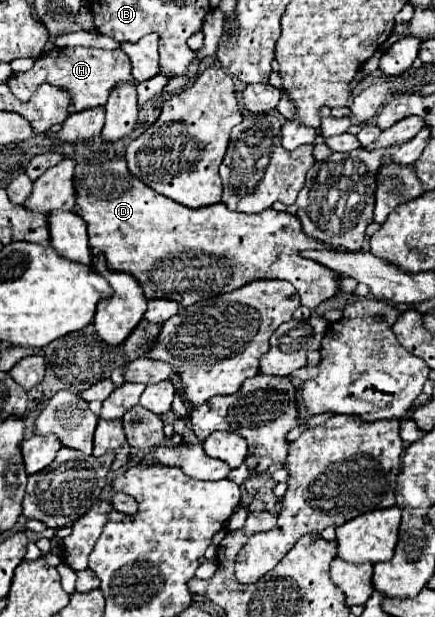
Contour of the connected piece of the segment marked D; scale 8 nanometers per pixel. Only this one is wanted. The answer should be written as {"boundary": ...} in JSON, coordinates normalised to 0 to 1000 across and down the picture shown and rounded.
{"boundary":[[[184,261],[175,267],[175,332],[170,345],[184,348],[202,365],[207,404],[211,410],[234,410],[248,423],[253,436],[294,439],[303,442],[317,459],[326,462],[336,481],[382,481],[405,485],[414,494],[432,498],[460,485],[497,481],[552,468],[556,462],[584,452],[657,452],[667,455],[685,475],[699,498],[722,501],[740,488],[782,475],[782,449],[754,433],[740,433],[722,420],[694,417],[699,404],[736,404],[754,400],[731,387],[699,381],[690,358],[671,345],[639,345],[630,339],[602,345],[552,345],[524,342],[515,329],[464,335],[464,339],[432,339],[386,319],[354,313],[340,300],[322,297],[322,290],[303,287],[290,261]]]}

